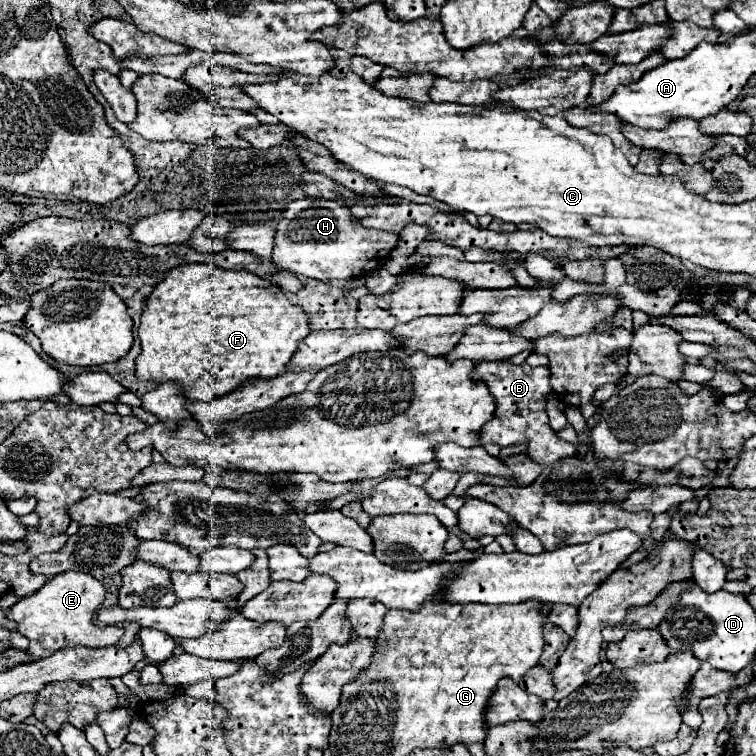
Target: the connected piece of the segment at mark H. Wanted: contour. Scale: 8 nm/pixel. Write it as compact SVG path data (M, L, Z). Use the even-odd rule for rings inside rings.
M302 198L290 202L282 220L278 222L270 262L280 270L288 270L298 276L302 274L320 282L348 280L380 268L382 260L396 248L396 244L396 234L362 228L360 224L352 222L350 208L340 206L336 200Z

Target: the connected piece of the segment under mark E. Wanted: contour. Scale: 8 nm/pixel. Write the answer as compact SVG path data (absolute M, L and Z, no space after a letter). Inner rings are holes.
M64 572L50 578L34 596L20 598L10 610L6 610L6 618L18 622L18 632L30 640L28 654L34 660L42 660L52 656L54 652L70 646L88 646L88 648L104 648L114 646L122 638L124 630L114 626L94 626L94 614L104 602L104 586L96 582L96 578L84 572Z

